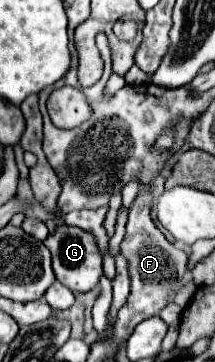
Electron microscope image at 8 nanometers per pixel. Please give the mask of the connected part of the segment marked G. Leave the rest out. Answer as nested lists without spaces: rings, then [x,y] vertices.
[[[61,224],[55,232],[51,232],[43,242],[53,256],[53,272],[55,278],[73,292],[89,292],[97,286],[101,278],[101,254],[91,234],[81,228]]]

